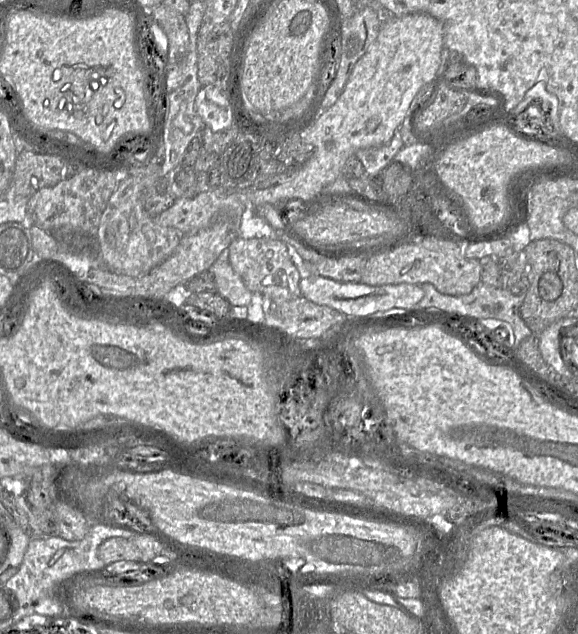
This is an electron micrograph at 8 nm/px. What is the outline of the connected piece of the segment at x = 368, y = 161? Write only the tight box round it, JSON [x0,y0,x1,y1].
[356,127,403,180]

